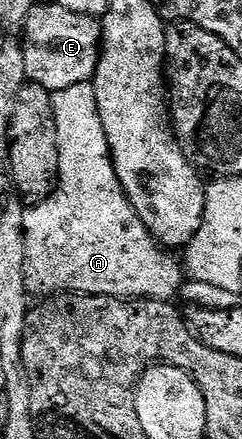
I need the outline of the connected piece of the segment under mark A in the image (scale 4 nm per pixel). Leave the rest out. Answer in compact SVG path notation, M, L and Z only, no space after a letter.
M90 83L72 85L72 89L53 92L50 100L56 117L56 141L60 153L58 182L47 199L26 208L24 277L27 292L34 294L35 291L38 297L49 297L55 293L81 293L111 295L121 299L173 300L178 291L174 259L170 256L173 254L163 250L158 240L150 236L150 231L144 221L140 221L136 209L132 209L116 177L93 86Z

